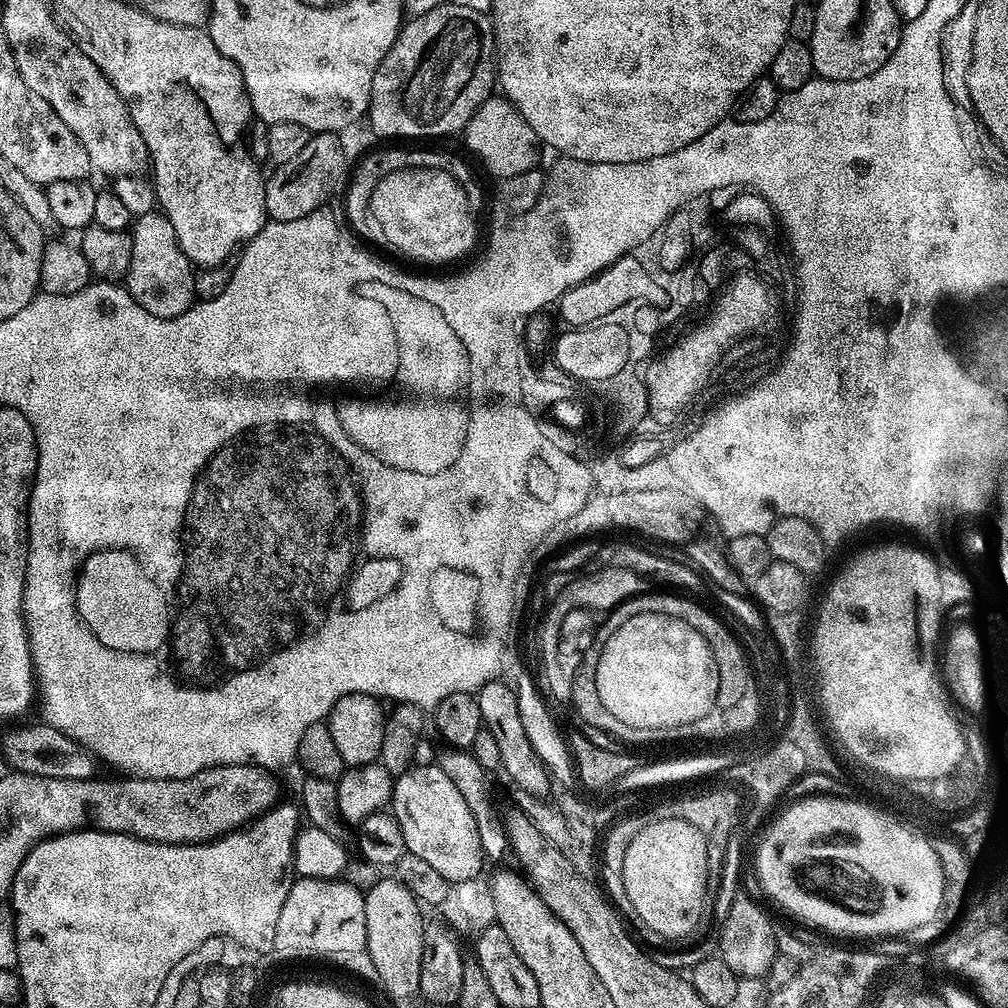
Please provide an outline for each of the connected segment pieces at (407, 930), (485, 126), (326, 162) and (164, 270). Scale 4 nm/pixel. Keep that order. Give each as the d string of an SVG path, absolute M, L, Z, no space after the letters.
M394 878L380 880L364 892L366 906L366 942L370 957L378 972L378 984L396 1000L408 1000L420 990L422 970L422 938L425 917L420 917L420 901Z
M500 94L489 96L486 102L482 102L482 106L478 106L478 110L474 110L470 122L464 127L462 139L480 159L481 166L500 180L514 178L514 174L526 174L526 170L541 163L542 145L534 130L530 130L530 122L526 122L516 107Z
M317 132L309 135L306 147L291 162L279 165L276 173L267 177L266 210L269 221L294 222L294 218L306 218L314 210L325 207L336 187L345 183L350 172L350 160L344 157L341 137L334 132Z
M153 210L144 216L135 217L130 231L132 249L130 270L126 277L128 293L132 295L134 302L138 302L138 306L142 306L142 310L158 318L169 320L180 316L194 303L194 265L178 246L178 234L174 234L174 226L170 226L163 212Z

